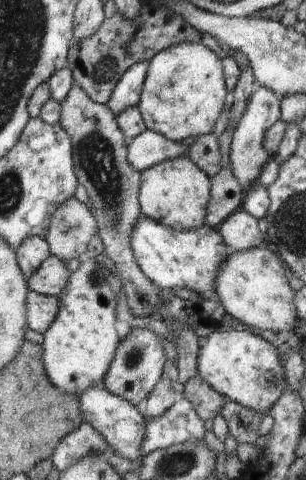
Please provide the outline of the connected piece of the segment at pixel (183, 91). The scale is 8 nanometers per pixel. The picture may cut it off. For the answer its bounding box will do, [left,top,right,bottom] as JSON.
[139,42,227,142]

